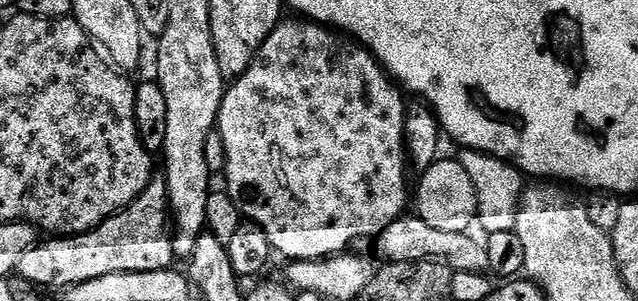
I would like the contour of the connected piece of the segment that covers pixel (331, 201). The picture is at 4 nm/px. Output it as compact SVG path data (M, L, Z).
M307 18L292 19L296 20L285 19L277 24L276 29L266 38L266 42L262 42L258 54L252 59L252 65L227 85L218 121L218 131L222 134L222 142L226 146L227 166L224 173L229 196L234 198L235 205L245 219L262 226L270 239L273 251L279 255L281 253L288 260L297 259L300 254L298 250L338 252L347 249L344 247L356 240L373 239L383 233L390 226L390 222L405 215L407 208L404 207L407 204L409 207L410 204L410 157L404 139L405 93L363 44L351 38L340 41L341 37L333 29Z

